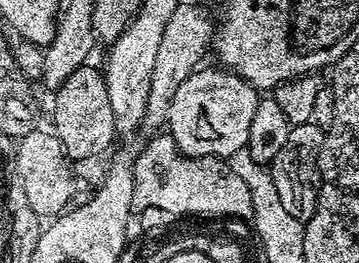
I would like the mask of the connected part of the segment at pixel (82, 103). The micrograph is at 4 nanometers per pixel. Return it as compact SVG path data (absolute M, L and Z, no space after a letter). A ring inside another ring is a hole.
M94 65L74 71L55 92L53 132L63 145L64 154L73 162L90 159L104 152L116 139L113 112L106 92L103 72Z

